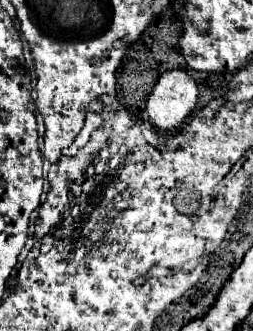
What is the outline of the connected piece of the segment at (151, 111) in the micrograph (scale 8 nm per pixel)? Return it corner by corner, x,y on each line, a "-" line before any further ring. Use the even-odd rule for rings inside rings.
172,69
162,73
162,77
158,79
148,97
146,111
158,129
172,131
192,115
196,103
196,81
186,71

